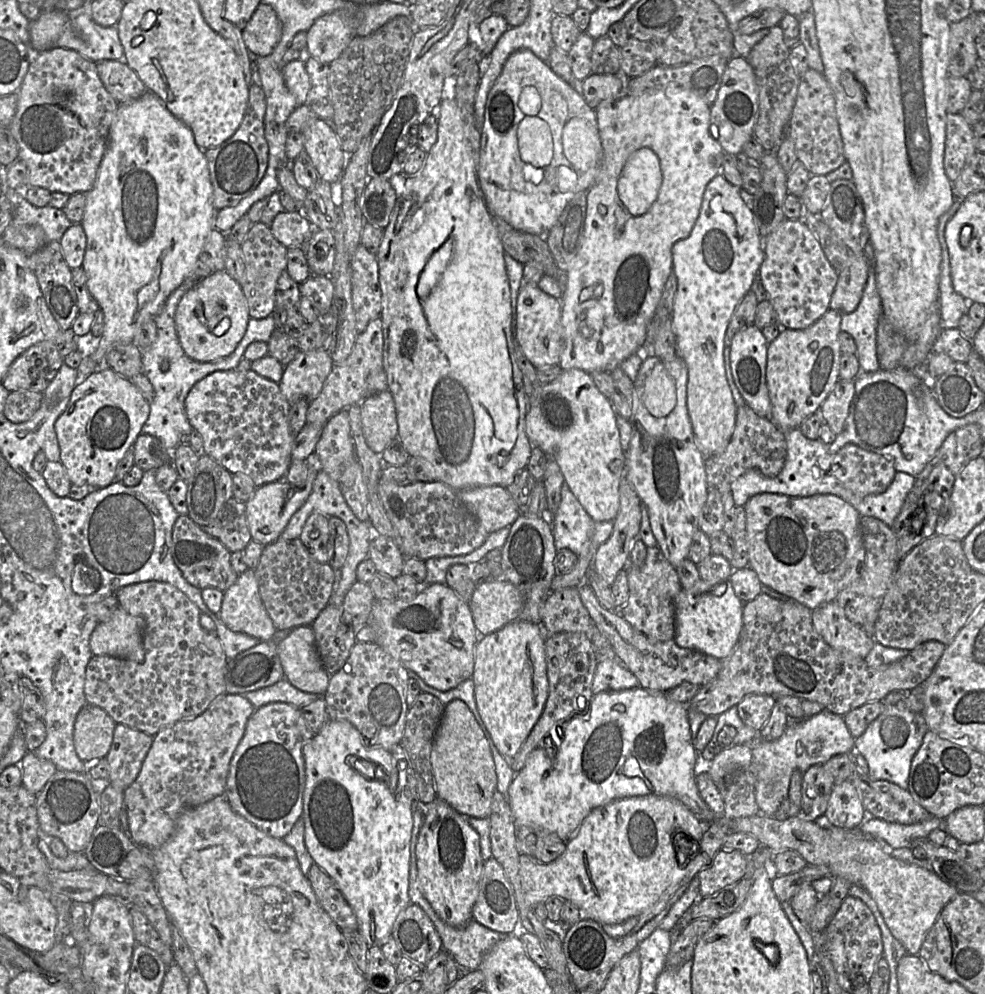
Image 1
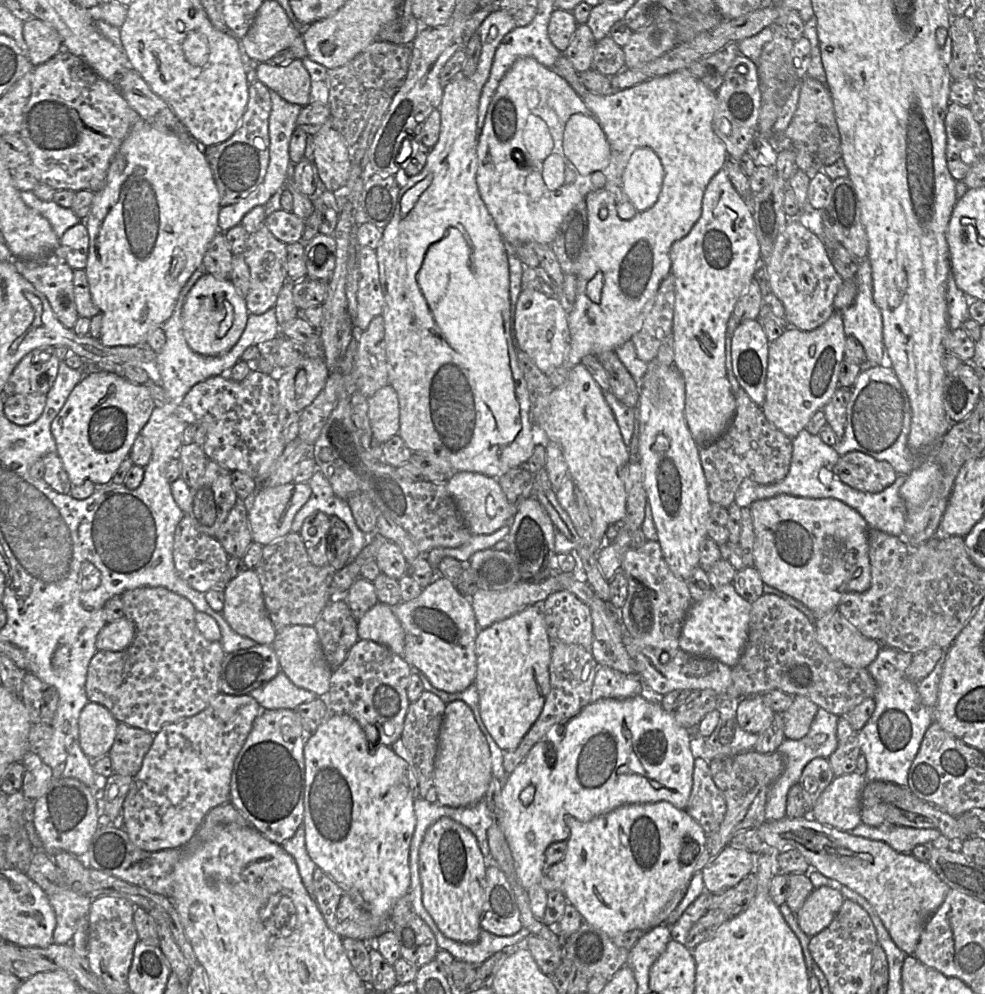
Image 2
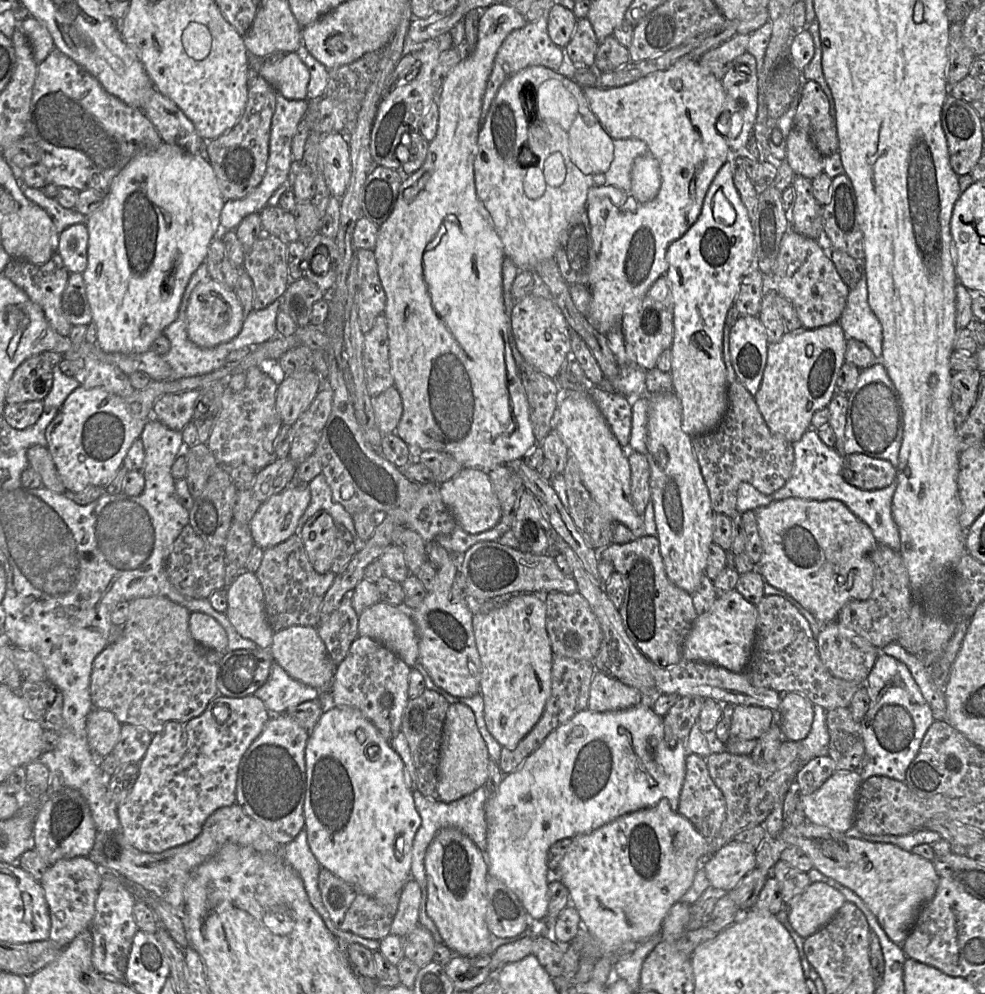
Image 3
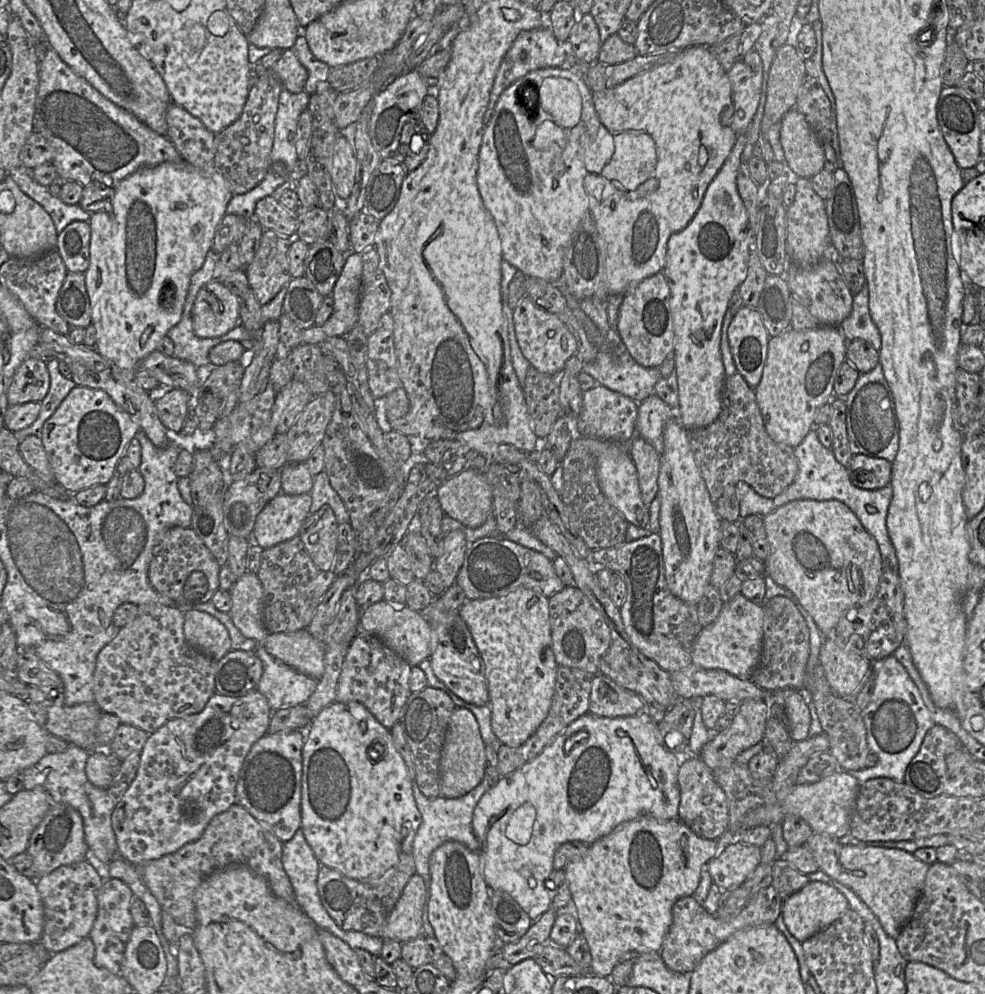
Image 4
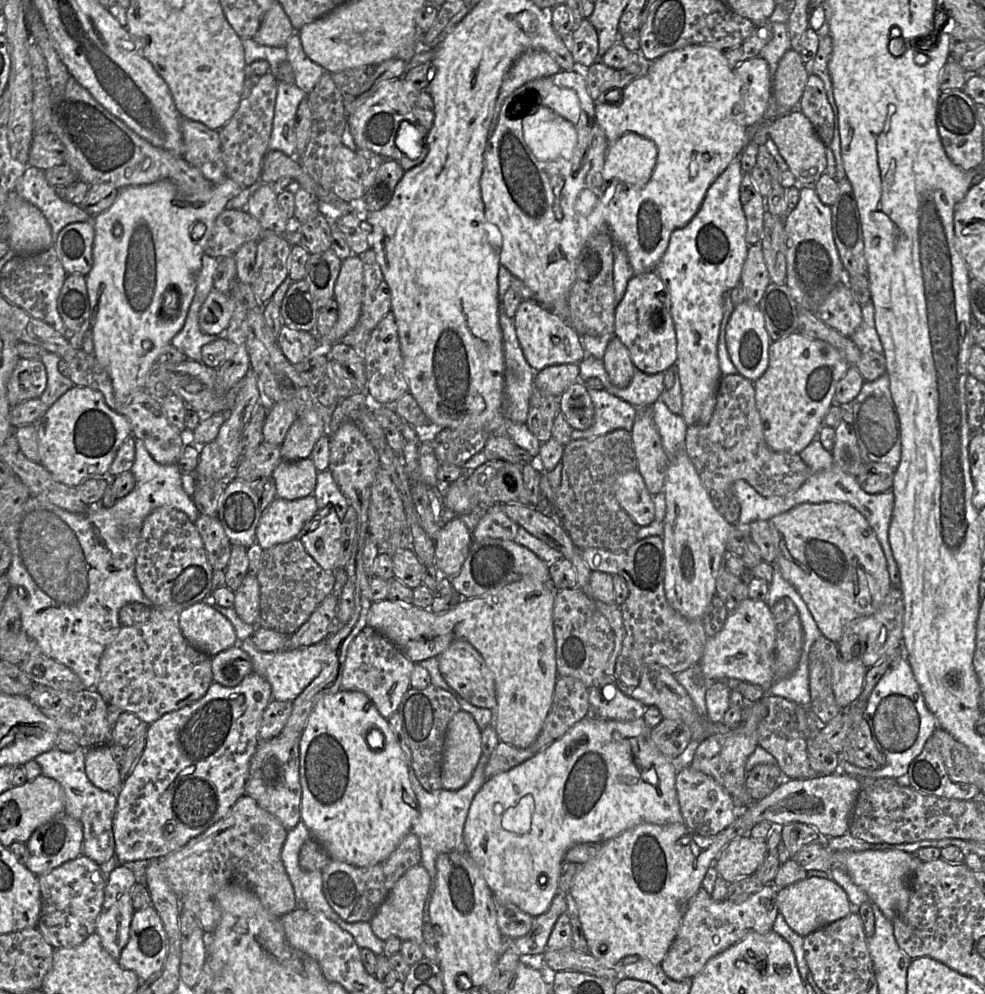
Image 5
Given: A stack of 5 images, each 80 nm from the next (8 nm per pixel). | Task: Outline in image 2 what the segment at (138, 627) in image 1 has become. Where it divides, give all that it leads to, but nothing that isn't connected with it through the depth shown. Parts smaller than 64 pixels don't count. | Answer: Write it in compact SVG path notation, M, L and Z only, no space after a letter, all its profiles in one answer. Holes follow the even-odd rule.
M125 616L107 623L97 634L96 648L98 651L122 651L135 637L135 626Z

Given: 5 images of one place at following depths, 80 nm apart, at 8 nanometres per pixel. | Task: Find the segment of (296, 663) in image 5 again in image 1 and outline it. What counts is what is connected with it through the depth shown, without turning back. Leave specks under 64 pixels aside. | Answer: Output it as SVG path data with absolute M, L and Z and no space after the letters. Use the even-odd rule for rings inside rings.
M284 678L271 686L246 692L242 695L253 705L253 707L255 707L255 709L274 702L287 703L301 709L316 701L319 697L322 697L317 694L303 692L295 688Z

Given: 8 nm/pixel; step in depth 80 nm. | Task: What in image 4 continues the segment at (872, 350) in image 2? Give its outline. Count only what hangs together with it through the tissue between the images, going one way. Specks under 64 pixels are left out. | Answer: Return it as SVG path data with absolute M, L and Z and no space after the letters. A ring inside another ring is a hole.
M867 282L862 290L853 295L852 311L839 326L847 341L863 339L878 352L881 349L881 335L869 311L869 289Z

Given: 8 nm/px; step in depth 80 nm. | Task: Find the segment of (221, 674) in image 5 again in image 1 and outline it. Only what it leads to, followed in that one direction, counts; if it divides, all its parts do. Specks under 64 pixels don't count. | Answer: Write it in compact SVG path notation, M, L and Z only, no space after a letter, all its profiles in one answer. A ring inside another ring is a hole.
M273 639L259 642L227 660L225 686L228 694L245 694L271 686L284 678L283 668Z

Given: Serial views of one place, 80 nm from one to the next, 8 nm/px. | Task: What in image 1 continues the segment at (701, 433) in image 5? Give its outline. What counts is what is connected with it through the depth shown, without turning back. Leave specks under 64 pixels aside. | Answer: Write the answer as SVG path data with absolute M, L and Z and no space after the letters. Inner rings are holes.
M747 403L737 407L736 424L725 450L705 459L708 487L727 494L731 492L732 482L752 469L768 477L777 476L783 469L787 456L784 433L771 419L756 414Z

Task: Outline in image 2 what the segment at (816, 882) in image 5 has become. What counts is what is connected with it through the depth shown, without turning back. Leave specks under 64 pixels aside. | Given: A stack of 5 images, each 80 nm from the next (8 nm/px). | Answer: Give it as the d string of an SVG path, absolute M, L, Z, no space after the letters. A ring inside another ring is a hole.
M832 887L814 888L795 915L801 930L809 937L820 933L832 922L844 899L841 892Z

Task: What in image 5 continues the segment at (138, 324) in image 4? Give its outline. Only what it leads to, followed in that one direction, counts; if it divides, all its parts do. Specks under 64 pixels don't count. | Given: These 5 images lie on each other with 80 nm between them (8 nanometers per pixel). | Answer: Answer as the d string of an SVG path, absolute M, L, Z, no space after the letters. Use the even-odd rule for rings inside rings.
M230 178L215 184L210 192L193 195L184 194L168 180L129 186L120 190L108 210L92 218L95 229L93 267L86 275L86 286L91 306L93 354L108 373L118 402L126 402L136 389L145 389L149 372L160 361L164 348L183 328L195 295L197 276L202 269L202 256L215 221L226 209L227 203L243 189ZM198 222L203 223L206 230L200 240L194 241L190 232Z

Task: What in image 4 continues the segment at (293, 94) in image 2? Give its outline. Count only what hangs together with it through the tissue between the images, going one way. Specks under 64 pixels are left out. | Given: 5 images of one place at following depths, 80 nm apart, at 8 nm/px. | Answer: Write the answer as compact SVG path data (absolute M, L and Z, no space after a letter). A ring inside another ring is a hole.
M292 49L282 51L280 58L272 66L271 73L278 80L281 87L290 93L303 91L307 71L296 58Z

